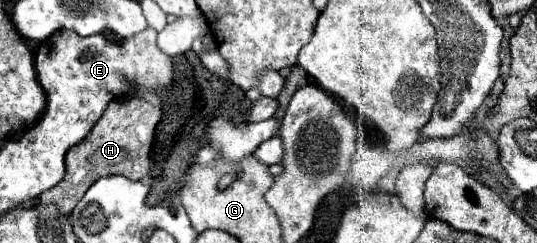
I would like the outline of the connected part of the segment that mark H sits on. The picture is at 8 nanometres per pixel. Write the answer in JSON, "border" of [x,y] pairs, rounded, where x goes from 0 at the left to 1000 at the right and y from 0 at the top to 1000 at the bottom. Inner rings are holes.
{"border":[[[259,399],[214,407],[203,424],[188,490],[177,506],[177,531],[162,556],[158,580],[140,597],[132,630],[125,630],[125,712],[102,778],[91,778],[73,811],[69,835],[102,835],[114,877],[128,885],[155,794],[196,720],[229,720],[248,745],[263,745],[277,720],[277,638],[285,597],[289,523],[300,490],[300,440],[285,432]]]}

